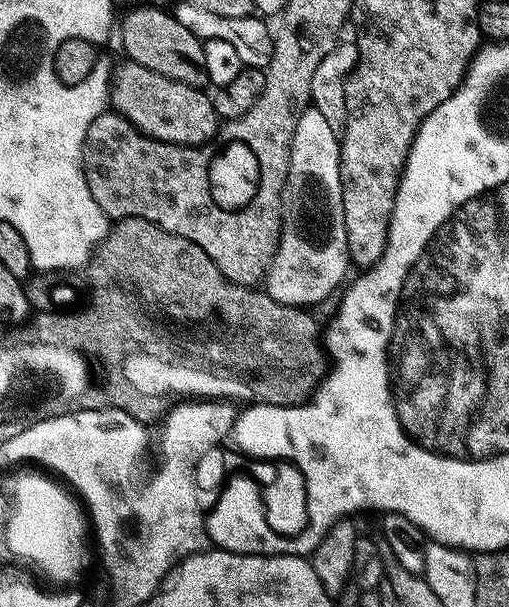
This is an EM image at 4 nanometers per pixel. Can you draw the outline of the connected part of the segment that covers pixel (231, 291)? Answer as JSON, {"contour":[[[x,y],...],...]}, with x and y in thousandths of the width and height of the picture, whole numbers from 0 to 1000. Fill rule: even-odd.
{"contour":[[[253,359],[220,367],[216,382],[196,399],[187,417],[179,420],[179,433],[167,442],[167,455],[171,461],[183,455],[273,455],[273,461],[281,461],[281,474],[289,474],[289,488],[281,488],[281,494],[289,494],[289,501],[281,501],[281,507],[352,507],[352,532],[344,540],[371,544],[371,547],[379,547],[379,544],[395,547],[395,560],[403,560],[399,567],[411,573],[407,583],[415,583],[415,600],[446,600],[446,606],[454,606],[454,613],[462,613],[462,619],[485,619],[485,633],[493,633],[493,639],[501,639],[501,646],[509,646],[509,652],[517,652],[511,666],[542,666],[554,672],[576,672],[589,666],[601,666],[617,652],[621,641],[633,633],[637,621],[646,613],[646,588],[639,578],[637,562],[631,558],[631,534],[627,540],[625,530],[609,521],[613,516],[605,509],[554,501],[538,494],[534,488],[527,488],[523,479],[458,466],[413,428],[411,420],[395,405],[387,405],[348,386],[326,382],[314,369],[303,369],[277,359]]]}

